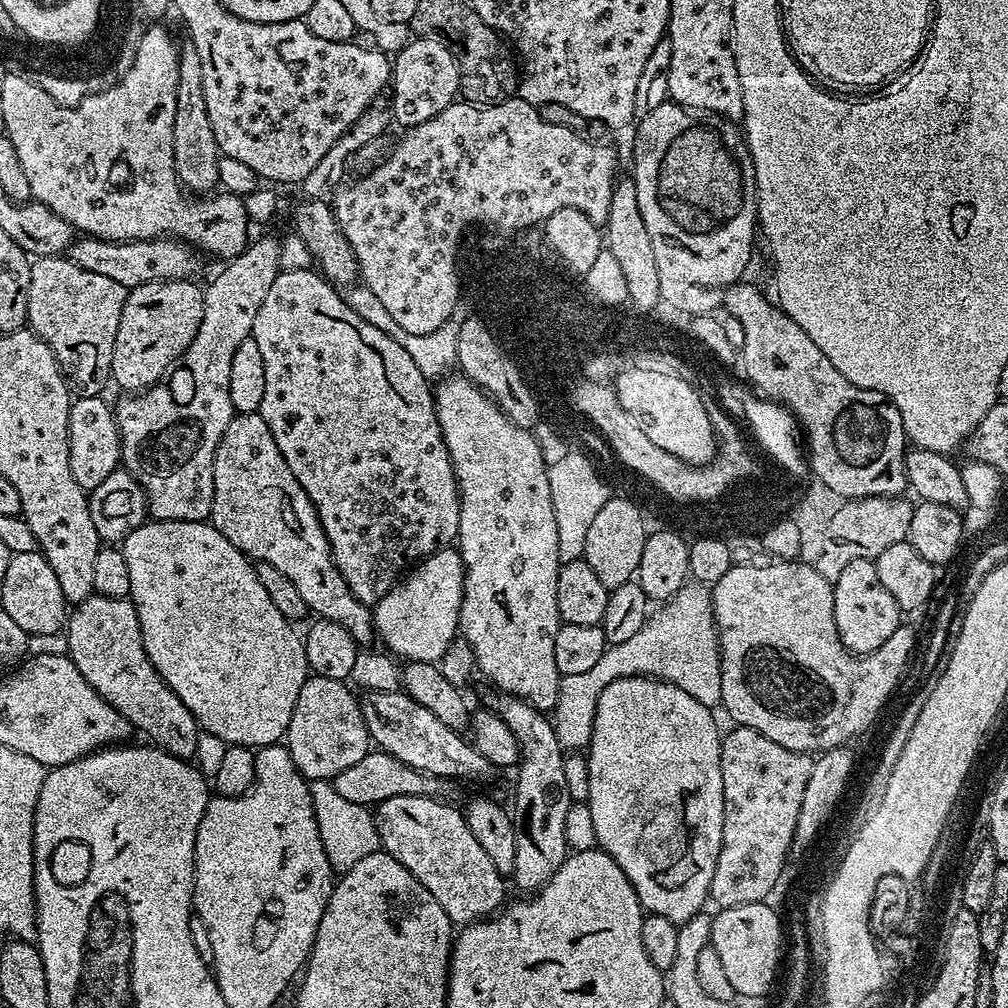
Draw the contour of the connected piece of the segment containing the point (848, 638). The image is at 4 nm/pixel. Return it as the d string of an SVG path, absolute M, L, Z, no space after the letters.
M873 561L850 562L850 566L846 566L842 574L838 574L832 586L832 593L834 594L834 622L838 626L838 634L845 648L853 656L870 655L891 638L896 628L901 627L902 610L898 602L894 602L890 590L882 586Z

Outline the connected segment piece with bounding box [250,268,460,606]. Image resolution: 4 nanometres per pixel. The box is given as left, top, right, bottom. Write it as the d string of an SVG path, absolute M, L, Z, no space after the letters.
M291 268L281 271L274 278L274 286L266 293L262 306L258 306L258 315L254 318L251 339L258 342L258 350L262 353L262 363L266 366L266 390L262 394L260 417L270 426L270 434L274 434L274 442L278 442L278 450L282 450L282 458L286 458L286 466L298 478L302 490L316 507L320 525L328 539L334 562L346 578L350 590L363 604L374 606L393 586L411 569L425 558L432 556L442 548L447 548L460 533L460 488L456 484L456 475L450 462L450 454L446 450L446 442L442 438L442 430L436 417L436 401L430 381L414 366L414 358L394 342L378 326L370 326L353 308L348 307L343 295L323 275L317 271L304 268Z

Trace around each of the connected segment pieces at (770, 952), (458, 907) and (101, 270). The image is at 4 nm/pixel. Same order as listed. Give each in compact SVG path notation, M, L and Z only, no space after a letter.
M761 902L759 904L739 904L729 908L719 909L712 916L712 945L718 950L719 958L726 969L726 975L731 984L734 985L737 997L764 996L772 988L772 983L777 983L776 971L782 968L782 949L786 944L786 932L782 927L782 916L771 908L771 903Z
M425 794L386 798L375 805L374 817L380 835L380 847L395 860L402 862L402 866L406 866L406 870L410 870L410 874L414 874L414 878L418 878L418 882L422 882L422 886L426 886L426 890L434 894L438 906L446 910L453 925L463 926L473 920L485 919L505 903L505 877L496 869L494 862L490 862L490 854L486 854L486 850L478 846L478 838L470 834L470 826L463 811L459 807L451 808L440 800L431 800L430 796Z
M84 238L67 249L67 259L90 274L103 274L113 282L122 282L124 288L137 288L146 282L159 280L187 280L195 277L196 256L187 243L175 238L158 240L97 240Z

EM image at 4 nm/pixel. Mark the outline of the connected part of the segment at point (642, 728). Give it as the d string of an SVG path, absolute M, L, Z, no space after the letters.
M622 676L609 681L604 684L602 694L598 698L598 706L594 714L594 730L586 749L586 755L588 755L586 803L590 806L590 815L594 818L594 831L598 834L596 842L600 851L610 854L610 858L614 858L618 866L622 866L622 874L630 878L630 886L634 886L640 899L640 906L645 913L662 914L662 918L670 918L670 922L679 926L705 911L714 882L714 866L718 866L718 854L722 850L722 826L724 825L722 754L720 753L722 731L720 732L715 718L712 717L713 709L698 702L698 698L686 694L686 690L682 690L677 684L669 684L667 680L655 676Z

